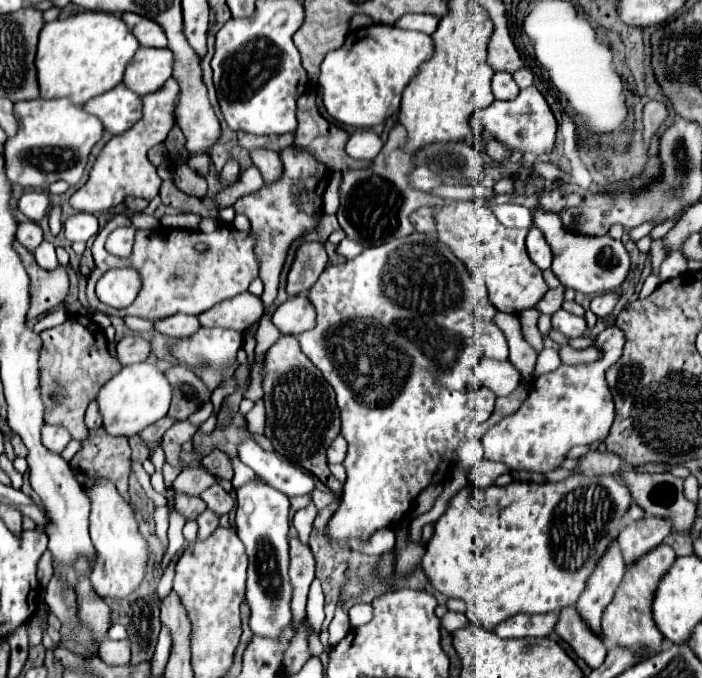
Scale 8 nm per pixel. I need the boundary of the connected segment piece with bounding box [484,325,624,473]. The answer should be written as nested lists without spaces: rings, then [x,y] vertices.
[[[612,325],[610,329],[604,329],[592,345],[602,351],[598,361],[560,365],[556,371],[538,377],[522,407],[488,429],[484,435],[486,459],[502,461],[514,471],[548,473],[564,461],[572,447],[592,445],[606,439],[614,423],[614,397],[608,389],[604,373],[620,359],[624,333]]]

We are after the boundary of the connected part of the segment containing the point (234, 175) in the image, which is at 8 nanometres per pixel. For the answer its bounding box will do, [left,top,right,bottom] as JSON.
[218,161,240,185]

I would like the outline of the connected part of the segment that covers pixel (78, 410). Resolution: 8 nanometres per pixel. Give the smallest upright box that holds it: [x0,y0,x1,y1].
[40,315,122,441]

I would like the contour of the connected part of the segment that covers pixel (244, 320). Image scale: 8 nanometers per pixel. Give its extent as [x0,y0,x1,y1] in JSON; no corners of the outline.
[198,293,264,331]

